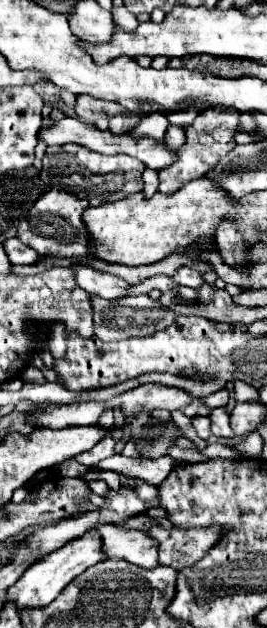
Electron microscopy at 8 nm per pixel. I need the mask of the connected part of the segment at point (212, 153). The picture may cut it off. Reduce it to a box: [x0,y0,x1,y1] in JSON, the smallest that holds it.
[160,107,238,193]

